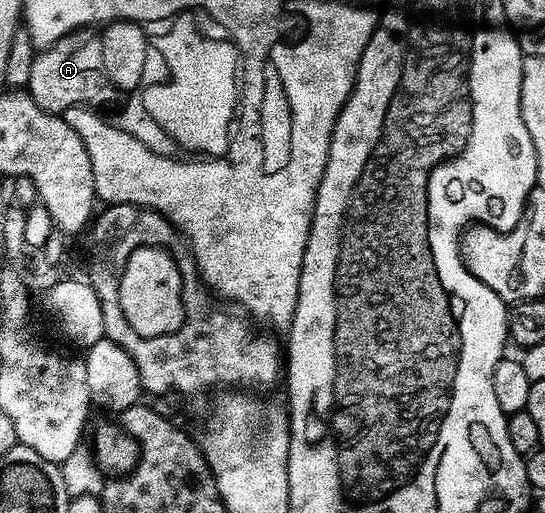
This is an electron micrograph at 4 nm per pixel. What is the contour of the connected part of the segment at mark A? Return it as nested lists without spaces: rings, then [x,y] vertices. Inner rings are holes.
[[[76,31],[51,45],[36,52],[33,71],[29,71],[29,83],[26,92],[41,107],[50,113],[63,114],[75,105],[96,107],[104,98],[111,97],[110,72],[102,59],[102,43],[98,32]]]

